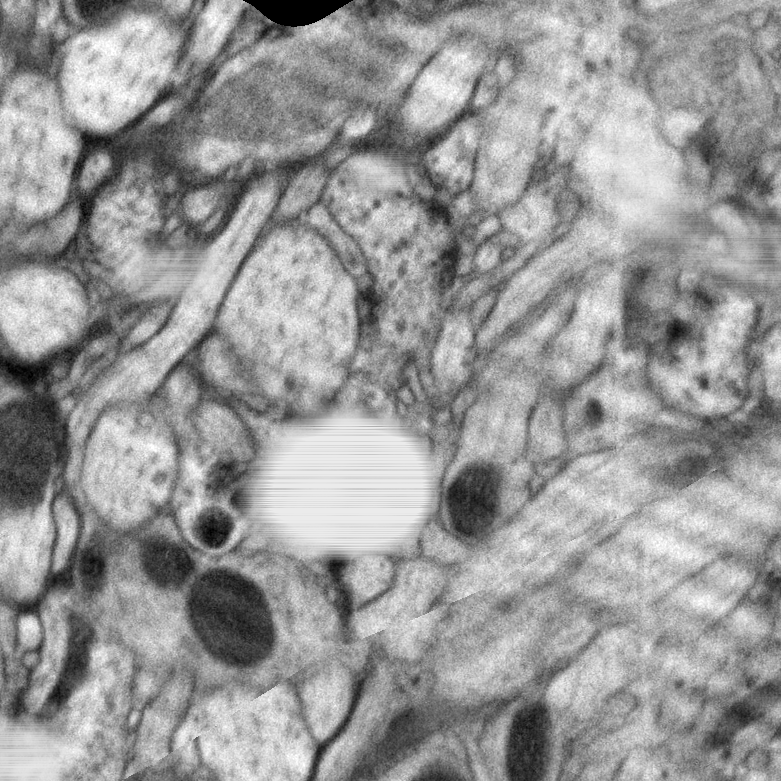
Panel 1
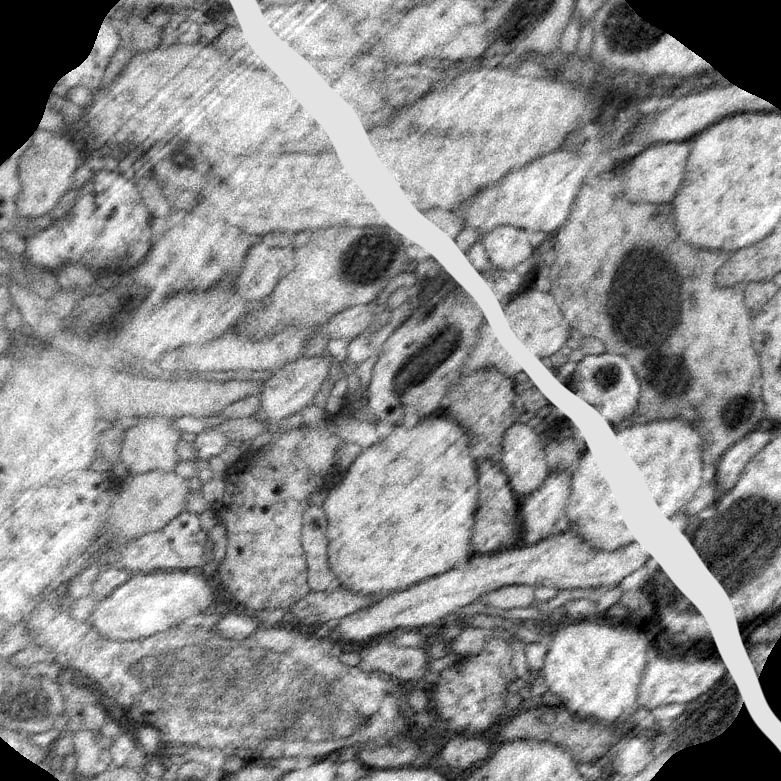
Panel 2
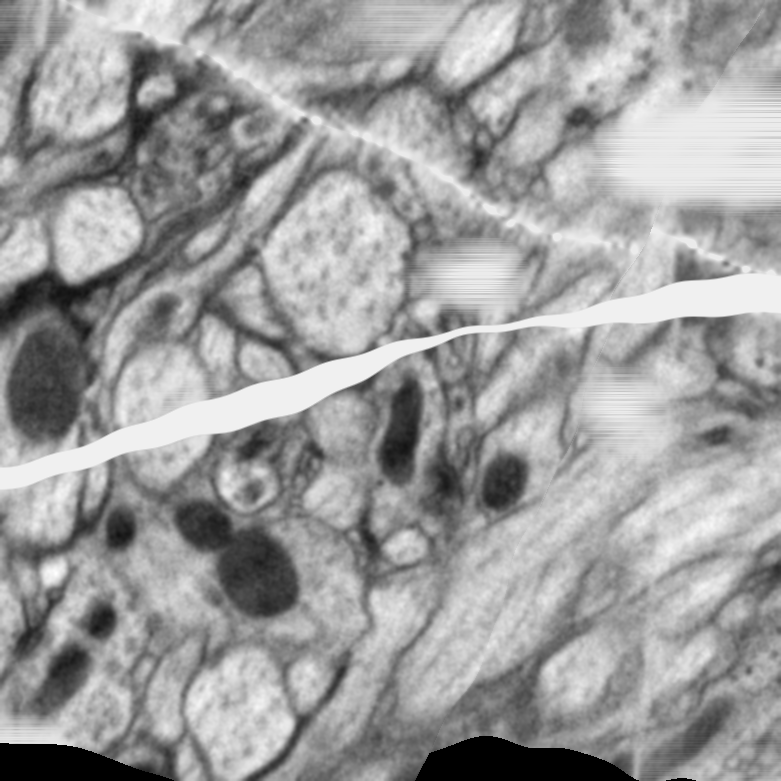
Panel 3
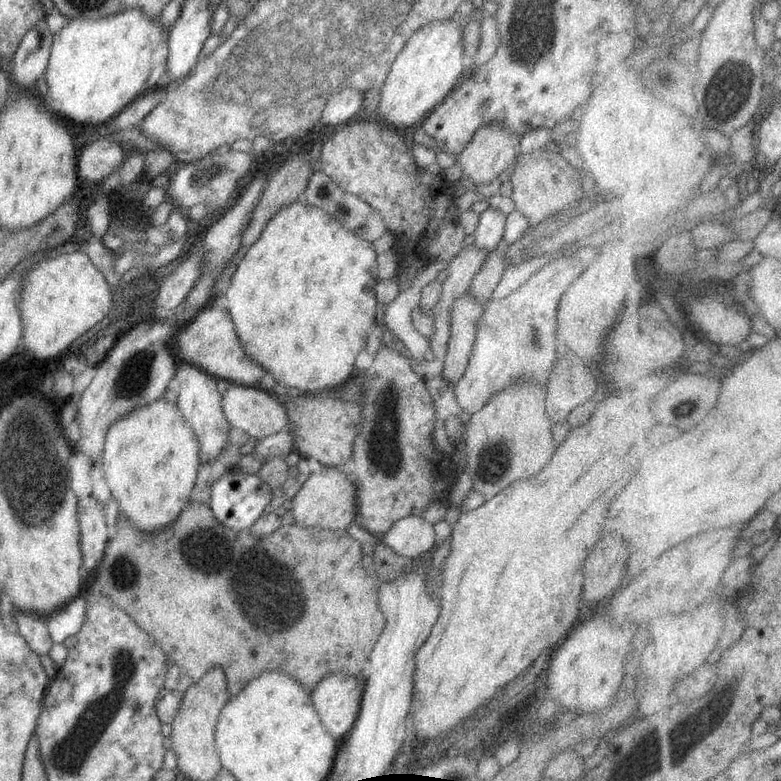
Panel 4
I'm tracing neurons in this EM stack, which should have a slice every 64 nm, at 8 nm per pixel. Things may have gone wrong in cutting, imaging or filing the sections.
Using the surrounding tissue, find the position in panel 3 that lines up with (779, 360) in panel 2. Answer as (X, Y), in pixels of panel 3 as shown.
(111, 589)

